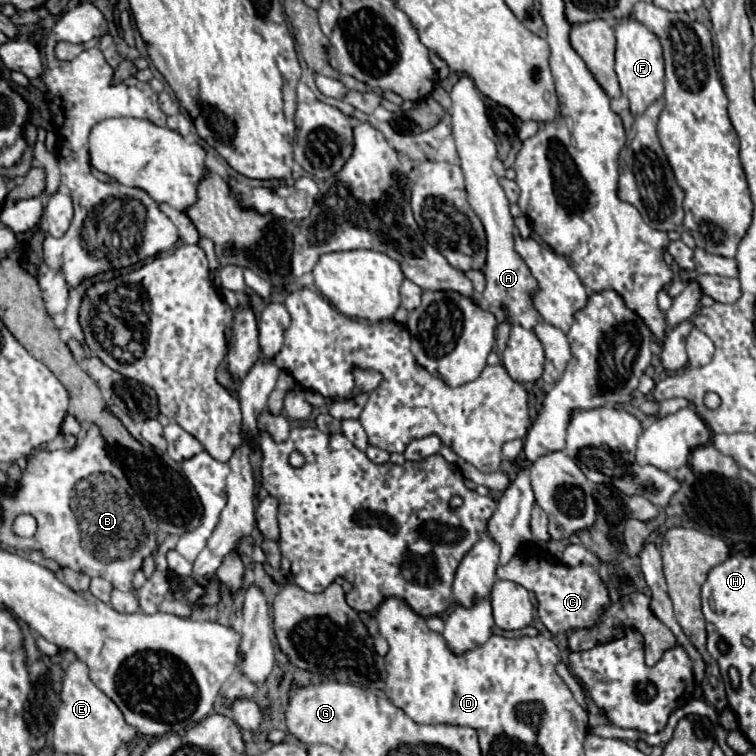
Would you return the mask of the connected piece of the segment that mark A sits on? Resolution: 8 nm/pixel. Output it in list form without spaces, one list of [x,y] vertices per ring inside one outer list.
[[[461,77],[453,89],[451,89],[451,125],[453,125],[453,137],[461,159],[461,169],[465,175],[465,187],[467,187],[467,201],[477,213],[477,217],[483,221],[485,233],[487,233],[487,261],[485,261],[485,279],[487,287],[483,291],[483,301],[495,307],[495,301],[499,299],[503,309],[507,309],[509,321],[519,323],[525,329],[533,329],[539,323],[539,313],[533,307],[533,297],[539,291],[537,281],[533,279],[529,267],[515,251],[513,241],[513,217],[509,213],[509,201],[505,197],[505,191],[501,189],[497,175],[493,173],[493,161],[497,157],[495,143],[485,135],[485,129],[489,125],[487,111],[481,99],[479,89],[473,85],[469,77]]]

